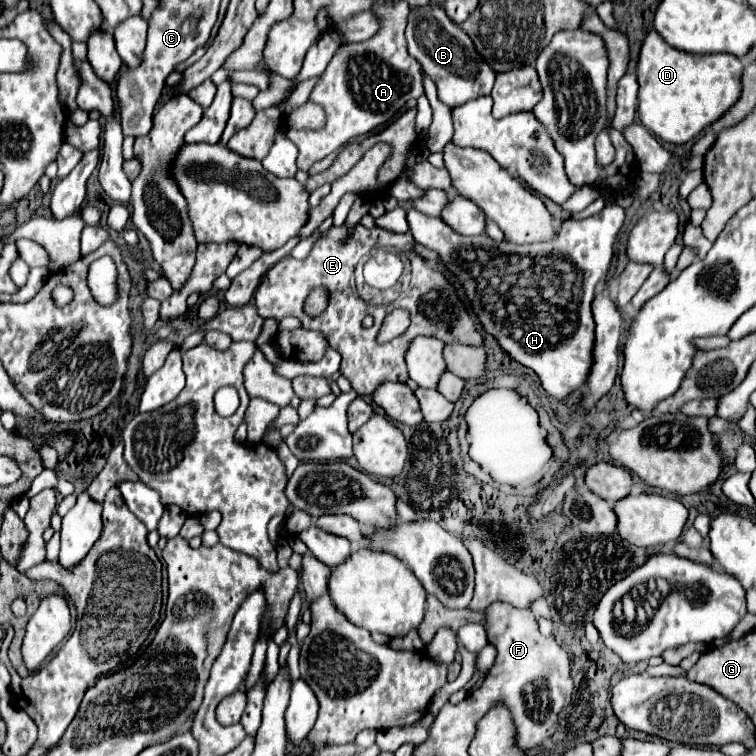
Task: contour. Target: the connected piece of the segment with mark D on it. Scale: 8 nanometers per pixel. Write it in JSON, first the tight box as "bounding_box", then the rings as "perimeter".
{"bounding_box":[638,30,742,146],"perimeter":[[[656,30],[642,42],[638,60],[640,122],[660,140],[682,146],[722,118],[742,94],[742,60],[732,54],[688,54],[668,46]]]}

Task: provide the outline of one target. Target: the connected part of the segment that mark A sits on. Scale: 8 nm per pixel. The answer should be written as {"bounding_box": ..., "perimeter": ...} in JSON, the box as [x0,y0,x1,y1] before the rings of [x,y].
{"bounding_box":[288,2,424,172],"perimeter":[[[398,2],[396,6],[388,6],[388,4],[378,4],[374,6],[374,16],[382,20],[382,28],[380,32],[366,40],[366,42],[358,42],[358,44],[344,44],[336,50],[334,58],[330,60],[322,80],[316,84],[316,88],[310,94],[310,100],[324,106],[326,110],[326,128],[324,130],[288,130],[288,138],[296,144],[300,156],[298,156],[298,168],[308,172],[310,166],[318,160],[322,160],[324,156],[328,156],[330,152],[334,152],[336,148],[344,146],[350,138],[368,134],[370,130],[378,128],[380,124],[386,124],[392,120],[392,116],[396,116],[400,112],[400,108],[406,104],[408,98],[420,98],[424,94],[424,86],[422,86],[422,68],[420,62],[416,62],[416,58],[412,58],[406,50],[406,38],[404,38],[404,28],[406,28],[406,18],[410,14],[410,8],[406,2]]]}

